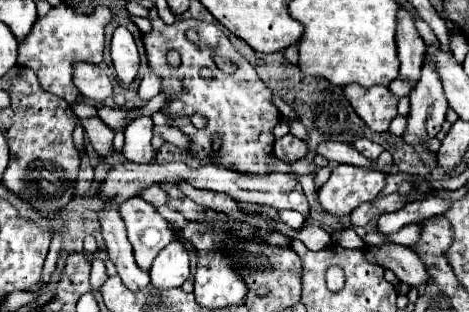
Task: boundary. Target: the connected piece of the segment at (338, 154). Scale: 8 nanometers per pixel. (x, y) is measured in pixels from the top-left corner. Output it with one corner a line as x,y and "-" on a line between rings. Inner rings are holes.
321,142
317,146
317,154
321,154
323,158
327,158
329,162
337,162
337,164
353,164
353,166
361,166
361,168
377,168
375,160
365,158
361,152
357,152
351,144
341,144
341,142

